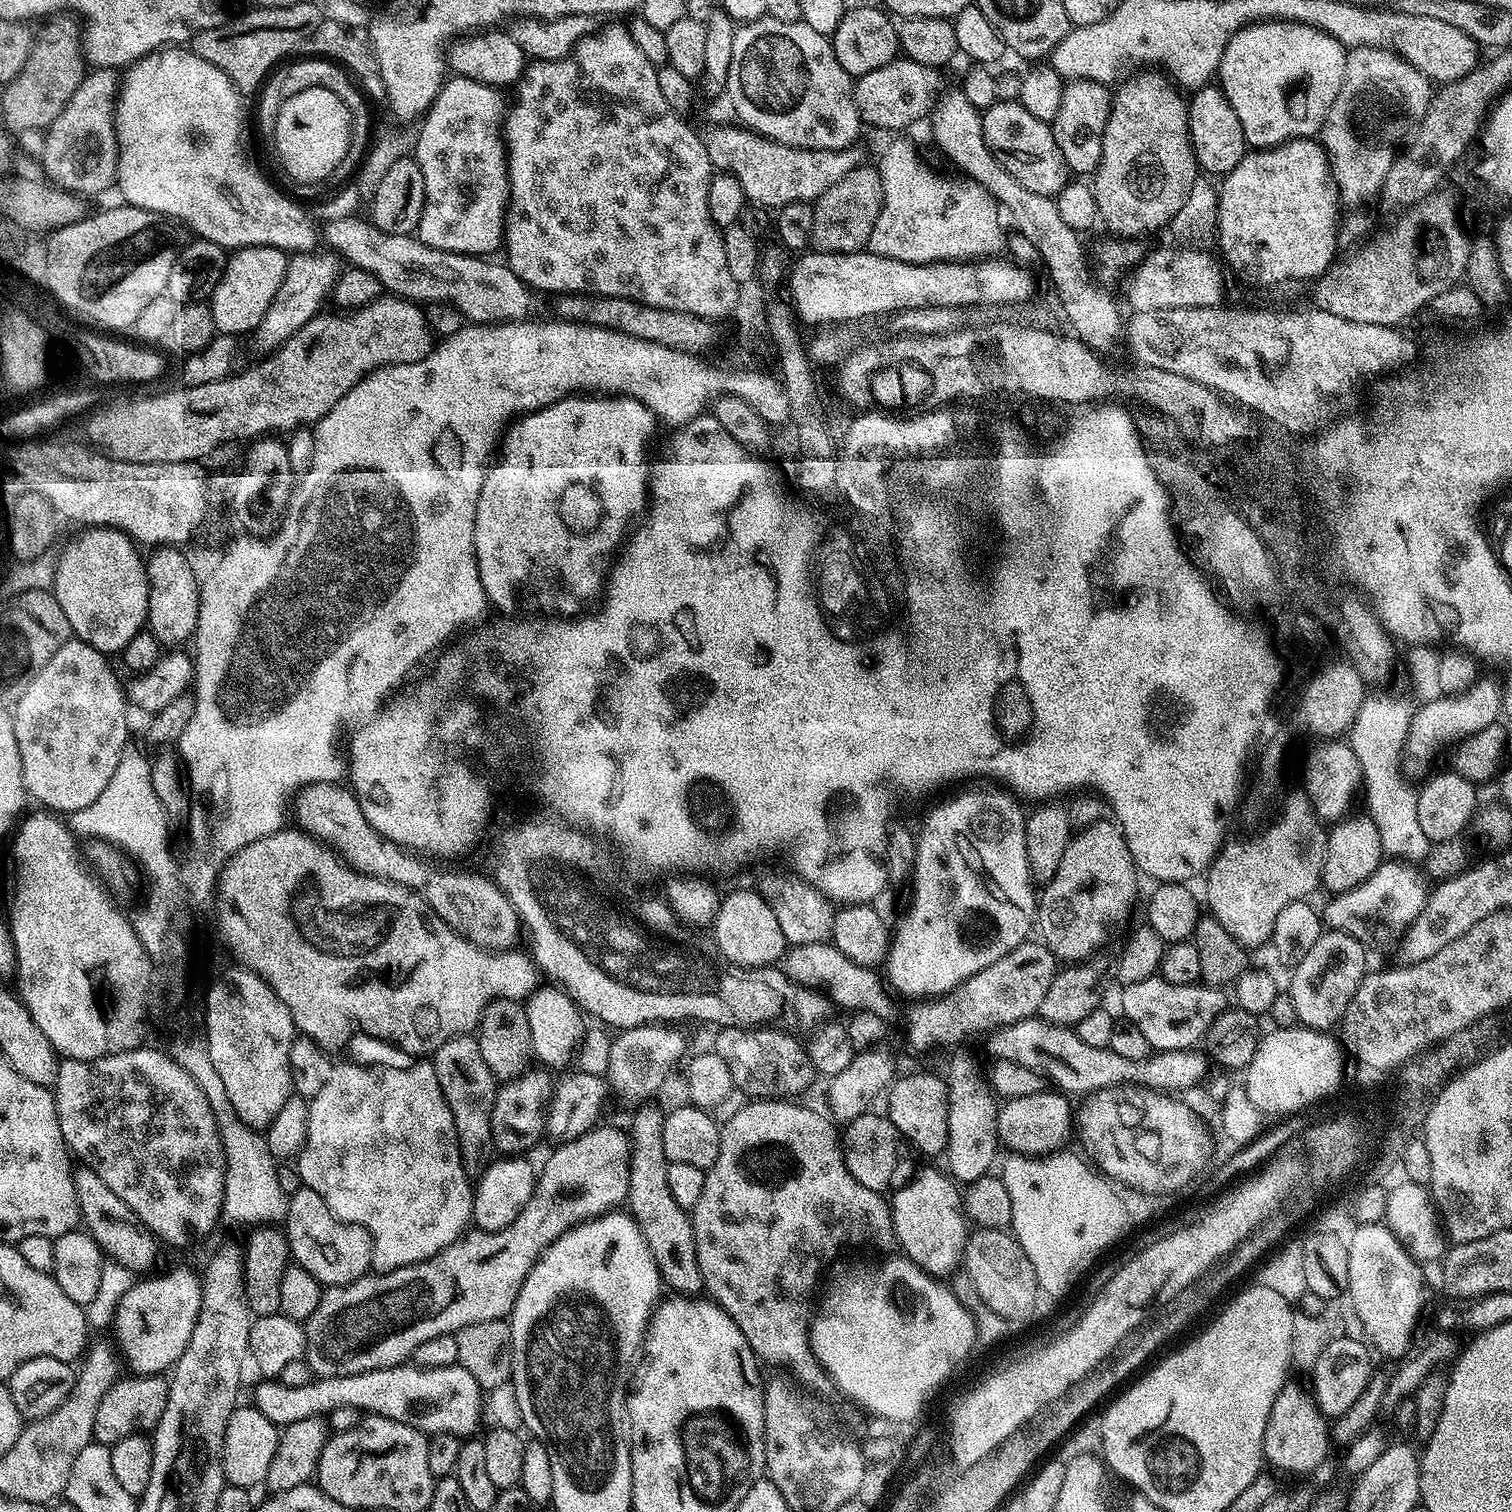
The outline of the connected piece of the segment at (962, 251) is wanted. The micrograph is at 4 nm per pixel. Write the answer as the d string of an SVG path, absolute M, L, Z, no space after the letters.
M896 140L878 163L882 178L882 210L868 239L867 251L907 264L968 262L996 254L1004 244L1000 204L967 178L951 180L935 172L908 140Z

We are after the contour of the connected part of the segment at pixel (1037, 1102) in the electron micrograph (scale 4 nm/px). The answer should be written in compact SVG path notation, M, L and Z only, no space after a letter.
M1056 1090L1026 1094L1026 1098L1004 1100L996 1114L997 1137L1013 1153L1039 1158L1051 1156L1065 1147L1068 1135L1074 1132L1074 1108L1068 1105L1069 1097Z

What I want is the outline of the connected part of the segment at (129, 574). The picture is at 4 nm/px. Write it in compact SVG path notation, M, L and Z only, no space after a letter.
M89 527L60 556L60 566L54 570L54 595L62 606L75 639L94 646L105 654L123 653L124 647L145 627L148 618L148 569L137 541L119 528Z

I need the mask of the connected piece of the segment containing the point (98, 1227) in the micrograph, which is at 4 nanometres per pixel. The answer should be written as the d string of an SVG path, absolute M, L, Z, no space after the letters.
M77 1167L73 1176L83 1227L96 1240L105 1257L131 1269L133 1273L151 1273L156 1264L156 1237L133 1219L132 1211L122 1203L118 1194L114 1194L114 1190L110 1190L110 1186L106 1186L106 1182L102 1182L102 1178L98 1178L98 1174L94 1174L92 1168Z

